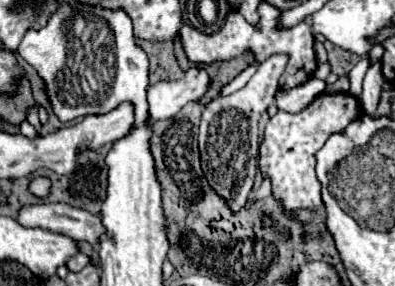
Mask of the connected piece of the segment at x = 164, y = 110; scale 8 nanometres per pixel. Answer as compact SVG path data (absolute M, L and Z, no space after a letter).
M193 66L177 82L157 82L149 86L149 116L151 122L175 116L187 102L201 100L211 86L211 76L205 68Z

